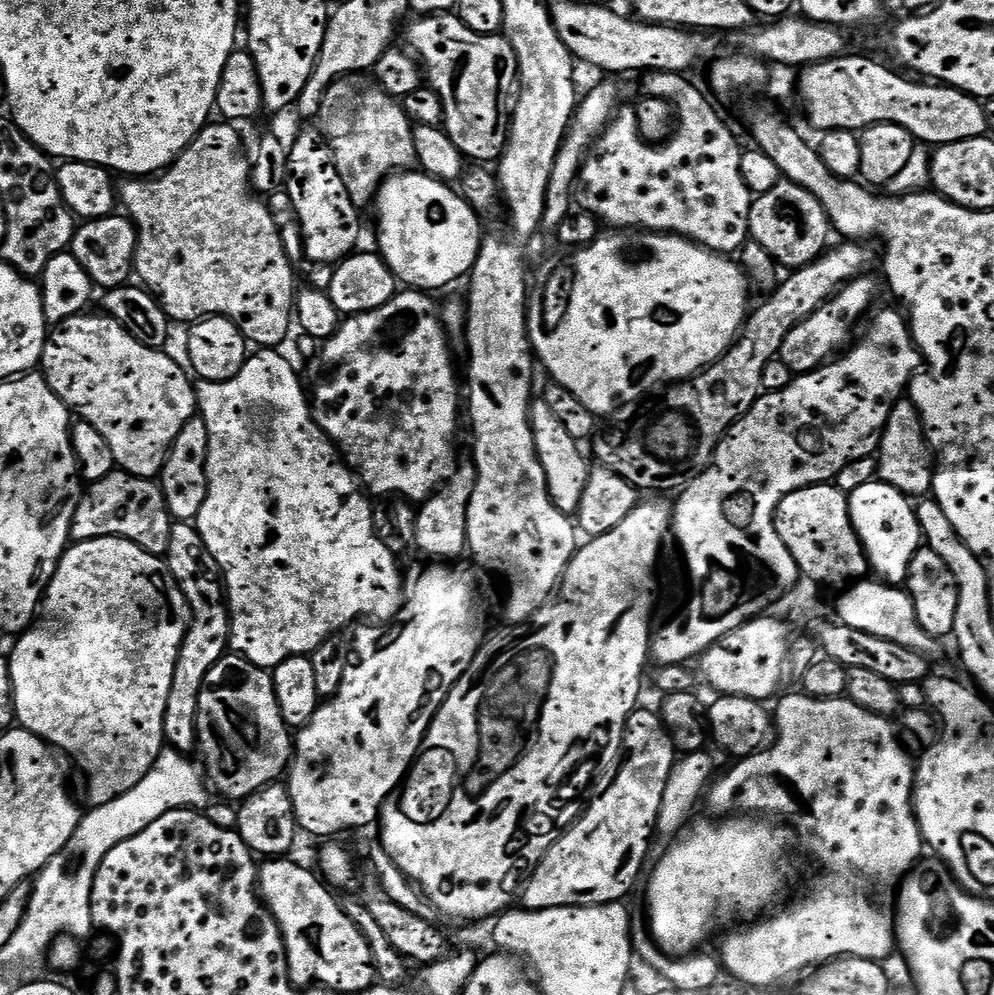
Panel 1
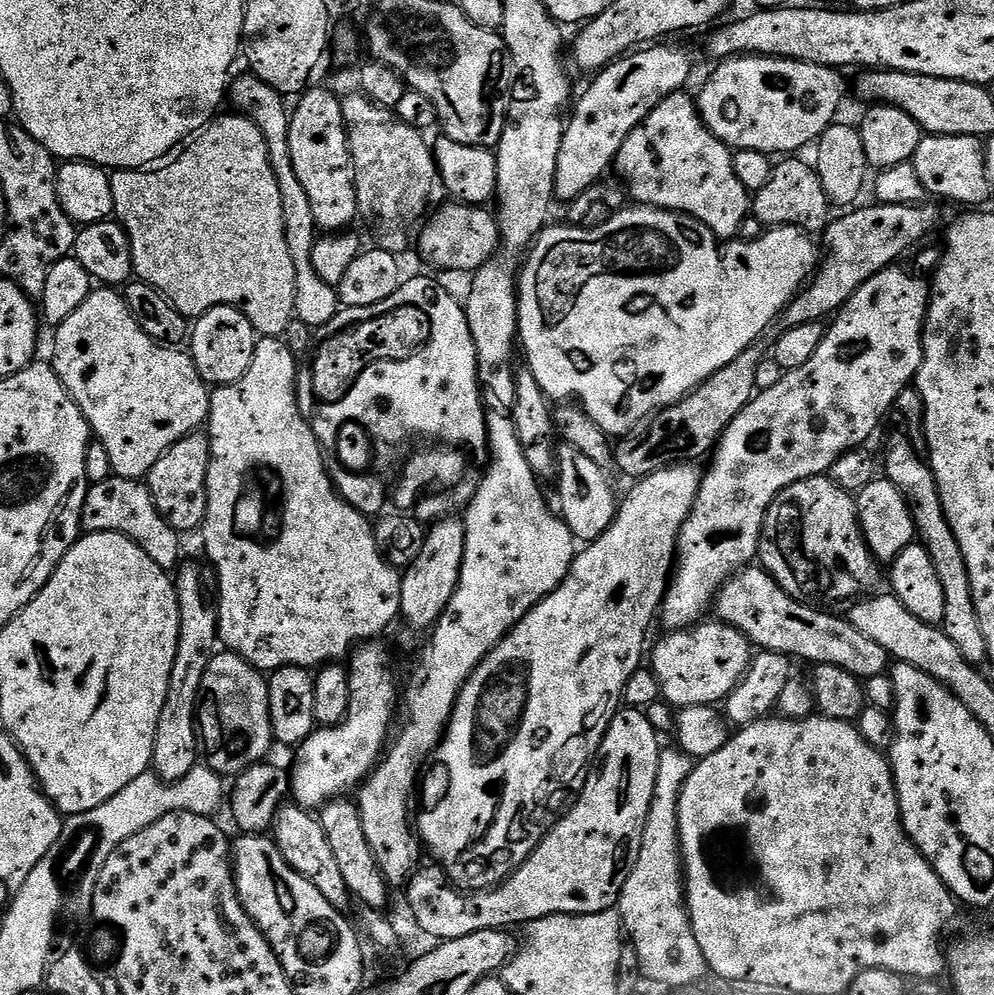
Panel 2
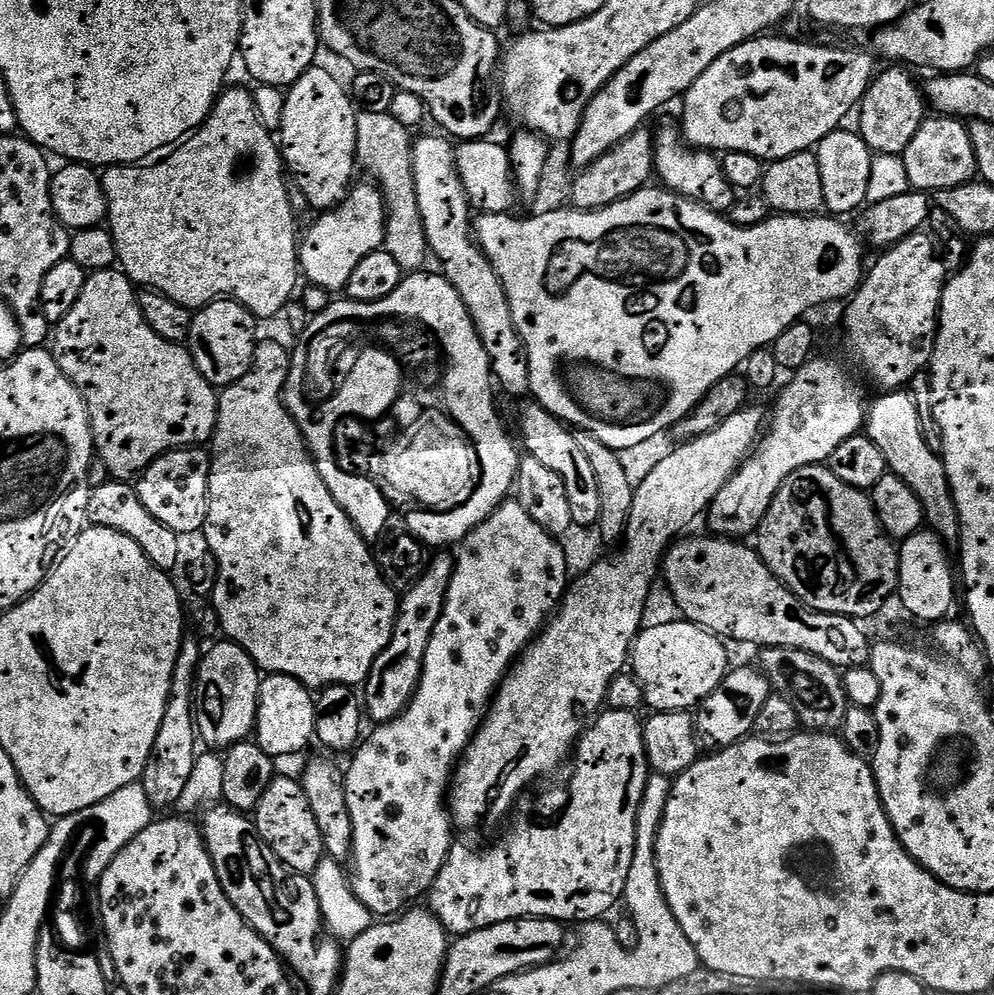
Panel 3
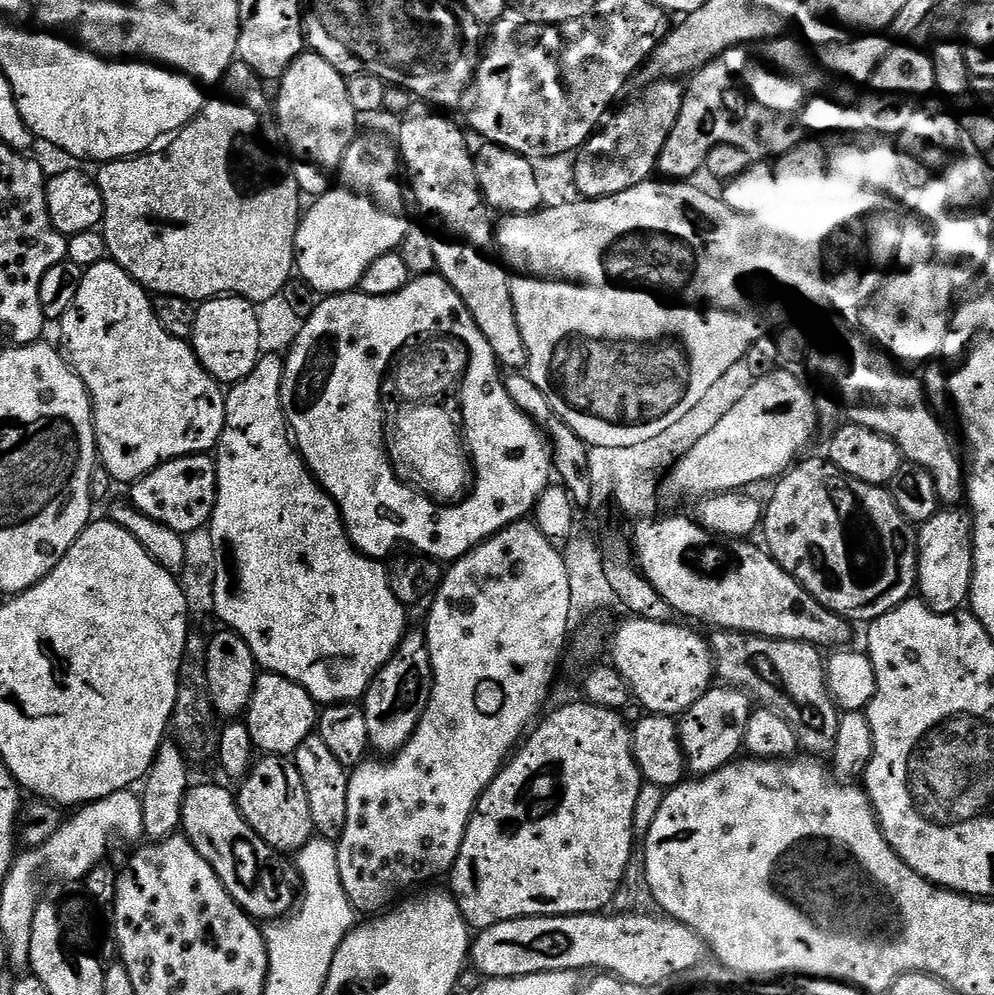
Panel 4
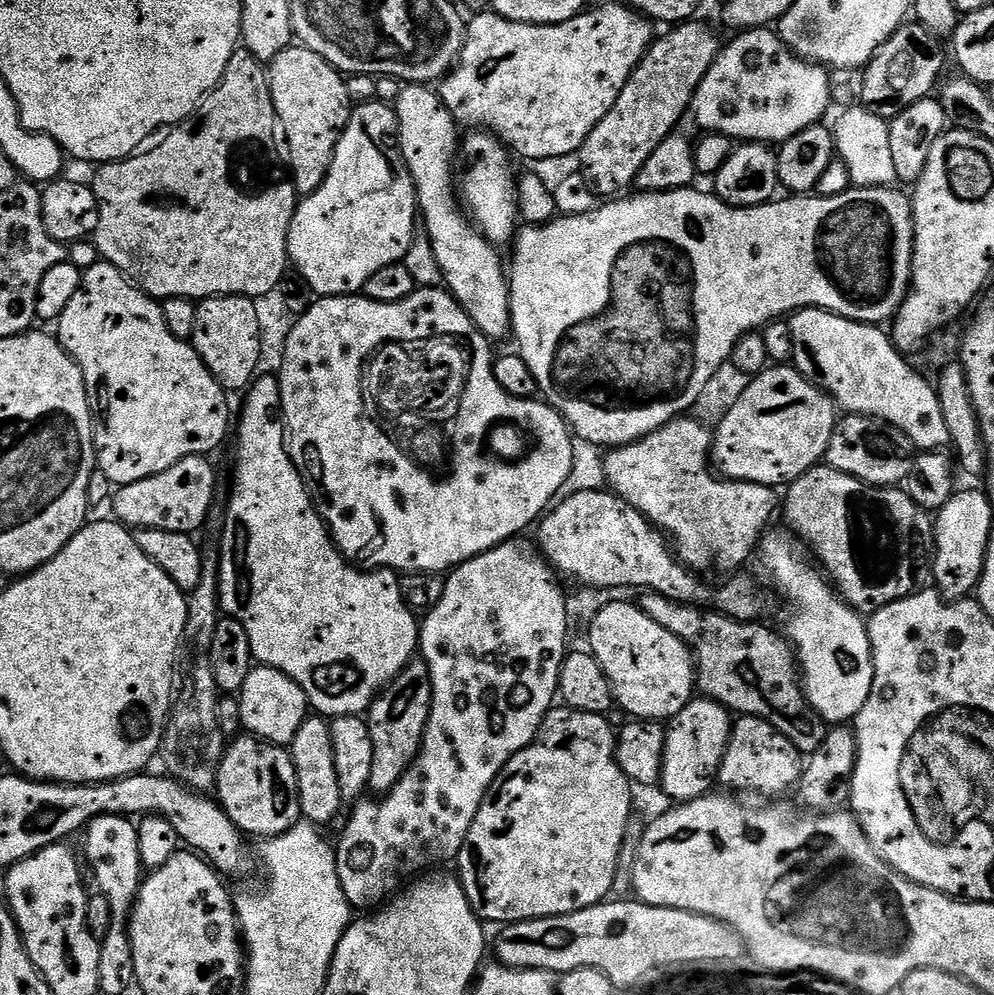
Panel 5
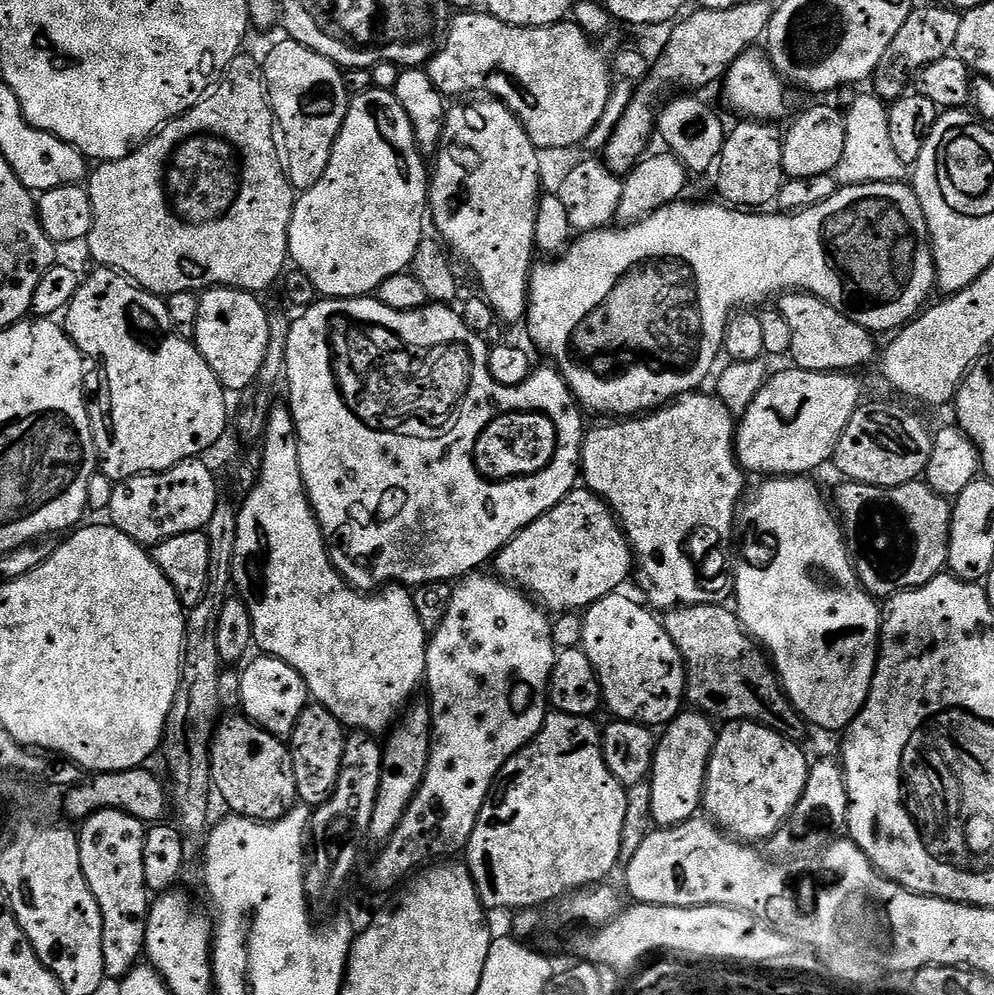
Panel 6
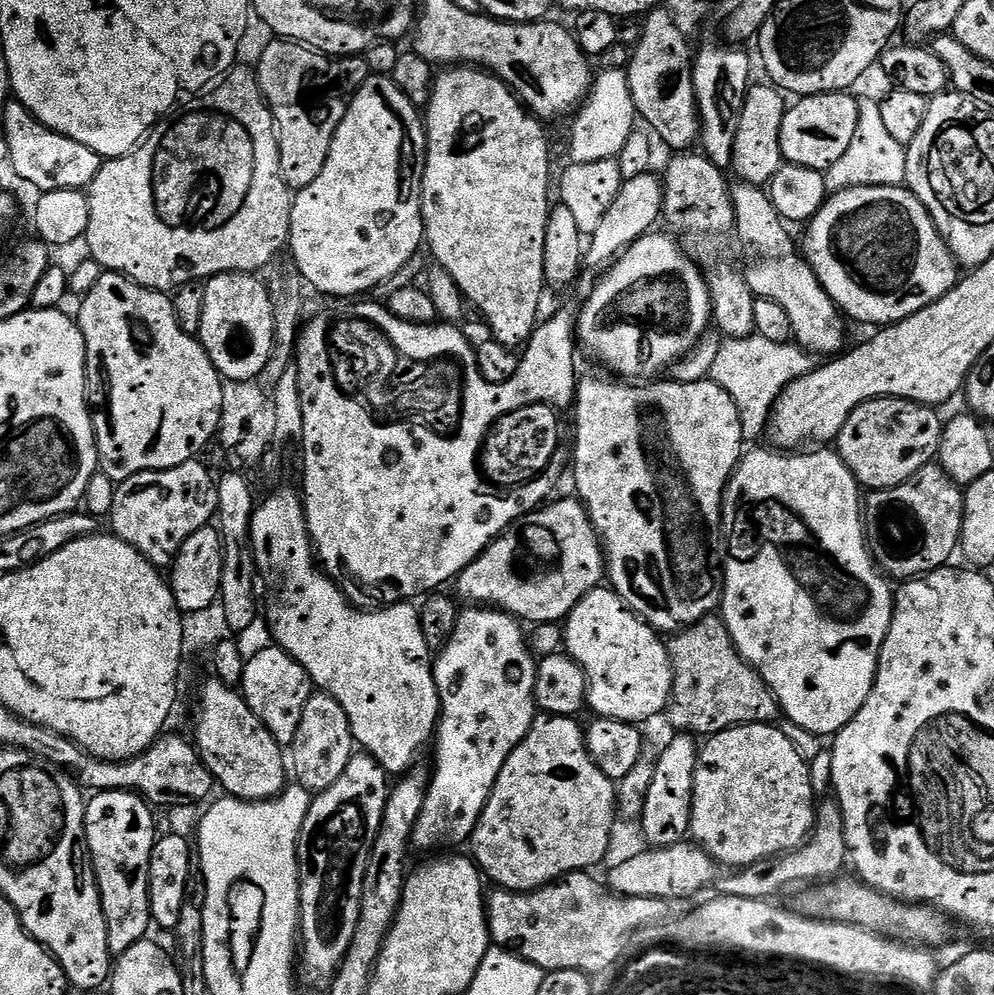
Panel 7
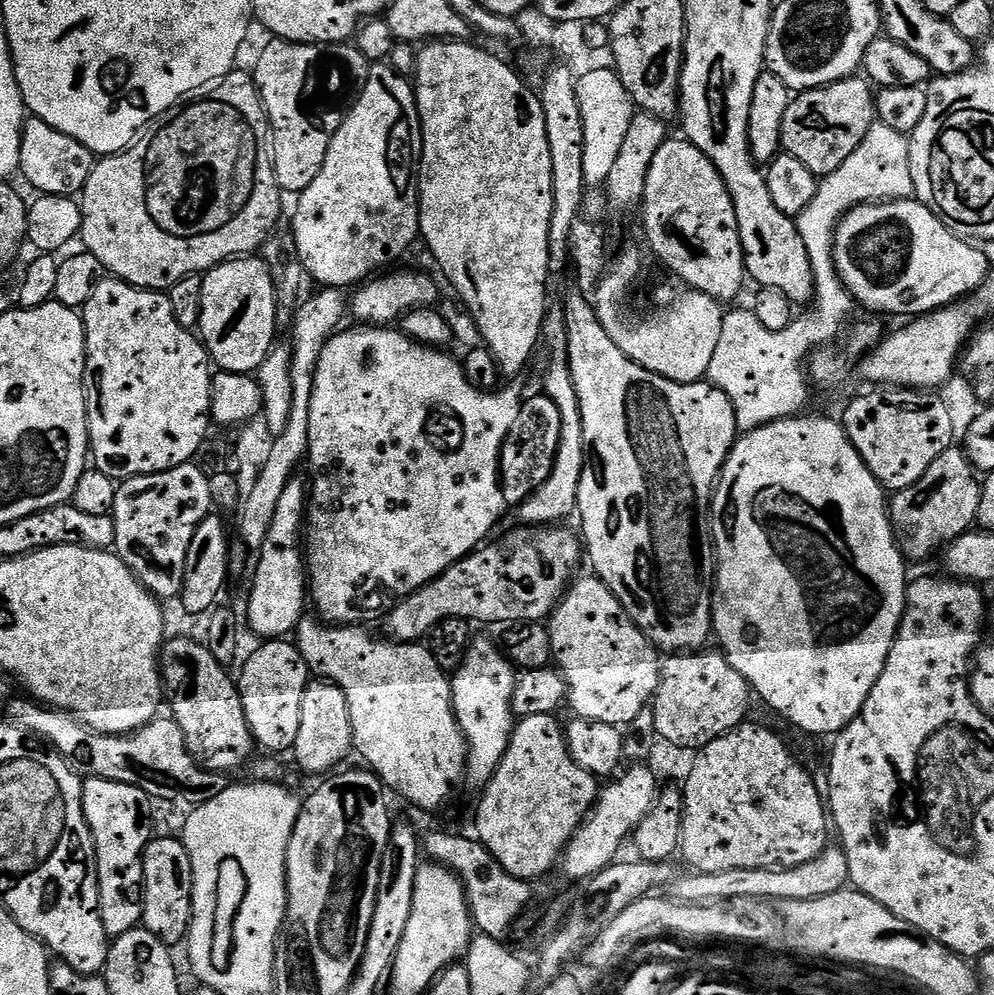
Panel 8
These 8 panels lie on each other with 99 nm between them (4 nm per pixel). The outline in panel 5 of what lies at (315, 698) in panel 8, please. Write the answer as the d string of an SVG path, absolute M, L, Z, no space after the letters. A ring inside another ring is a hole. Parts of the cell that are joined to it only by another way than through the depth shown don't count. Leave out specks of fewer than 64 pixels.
M310 714L298 726L298 734L294 734L294 742L290 745L294 770L298 778L298 794L300 795L300 814L307 823L325 826L345 807L342 798L342 786L338 786L338 769L334 766L334 738L332 725L319 714Z

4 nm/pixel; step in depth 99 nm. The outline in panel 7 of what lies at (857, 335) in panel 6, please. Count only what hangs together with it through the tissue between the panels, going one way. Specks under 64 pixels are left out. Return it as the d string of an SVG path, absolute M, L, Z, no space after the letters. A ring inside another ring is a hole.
M743 182L733 183L730 191L732 202L736 205L734 236L740 239L740 248L744 251L744 280L753 296L770 298L770 302L778 302L778 306L786 309L793 341L804 351L820 358L835 357L845 347L845 317L798 251L797 241L796 244L792 241L791 234L787 232L789 229L785 221L780 219L778 210L774 210L767 191L763 187Z

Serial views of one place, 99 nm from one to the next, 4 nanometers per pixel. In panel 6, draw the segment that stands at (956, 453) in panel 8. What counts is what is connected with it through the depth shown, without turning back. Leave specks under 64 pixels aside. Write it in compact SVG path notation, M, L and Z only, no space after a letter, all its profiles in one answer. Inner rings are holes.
M923 479L911 480L910 482L906 482L902 486L898 486L897 488L875 488L874 486L870 486L869 484L854 484L851 482L841 483L841 488L836 492L836 504L834 500L834 508L838 513L838 519L840 522L840 527L844 529L844 539L848 542L848 553L850 554L850 558L852 559L852 565L854 566L854 570L858 574L858 578L862 582L862 586L868 591L868 593L877 598L887 598L889 596L895 596L897 592L906 592L913 588L921 588L926 582L930 582L935 576L941 575L945 571L946 565L948 563L948 546L950 544L950 518L952 517L952 506L951 503L945 497L938 495L935 490L932 489L930 485L927 484Z

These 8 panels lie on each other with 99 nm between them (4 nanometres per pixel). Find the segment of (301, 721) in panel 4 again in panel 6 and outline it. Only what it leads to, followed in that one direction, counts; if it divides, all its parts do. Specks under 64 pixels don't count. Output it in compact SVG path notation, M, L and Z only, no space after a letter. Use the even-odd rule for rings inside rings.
M260 654L257 657L257 660L250 661L240 672L242 682L240 708L243 715L252 723L272 736L291 737L294 726L298 722L298 714L302 714L302 710L310 703L306 682L302 674L294 670L294 666L286 666L286 662L273 656Z

